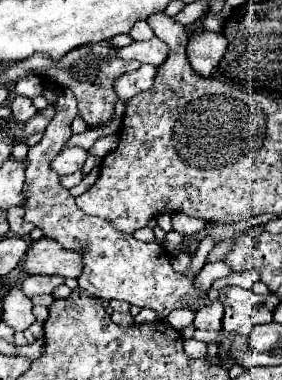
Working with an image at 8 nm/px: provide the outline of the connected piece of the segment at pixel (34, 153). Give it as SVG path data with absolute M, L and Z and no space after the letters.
M58 90L56 116L48 124L42 140L28 150L26 180L22 188L22 194L26 198L24 220L32 222L44 232L46 238L56 240L62 248L78 250L82 254L82 274L78 278L78 286L94 298L116 298L140 308L152 308L162 320L178 308L188 308L192 312L204 308L212 300L194 286L192 278L178 274L172 268L170 256L158 242L140 242L132 234L116 230L116 226L108 220L84 214L76 206L70 190L60 184L60 176L50 168L50 162L72 136L71 124L76 114L78 112L74 96L66 90Z

